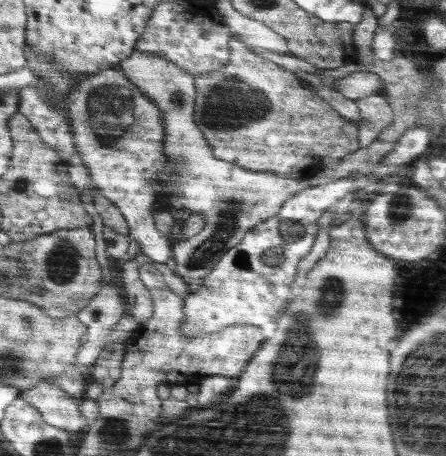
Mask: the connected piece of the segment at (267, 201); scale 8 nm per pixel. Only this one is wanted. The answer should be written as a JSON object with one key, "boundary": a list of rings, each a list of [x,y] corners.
{"boundary":[[[137,50],[119,63],[119,66],[127,79],[160,107],[166,131],[164,149],[167,157],[175,165],[187,165],[175,175],[177,183],[173,183],[173,191],[169,195],[173,199],[167,201],[167,209],[177,220],[186,221],[190,215],[199,214],[203,216],[205,226],[200,233],[188,240],[173,243],[171,251],[176,261],[174,271],[180,274],[186,284],[199,285],[221,256],[239,245],[247,231],[277,215],[287,199],[307,189],[309,185],[307,181],[279,177],[273,173],[253,173],[233,163],[215,159],[193,117],[196,100],[194,79],[181,67],[168,59],[142,54]]]}

